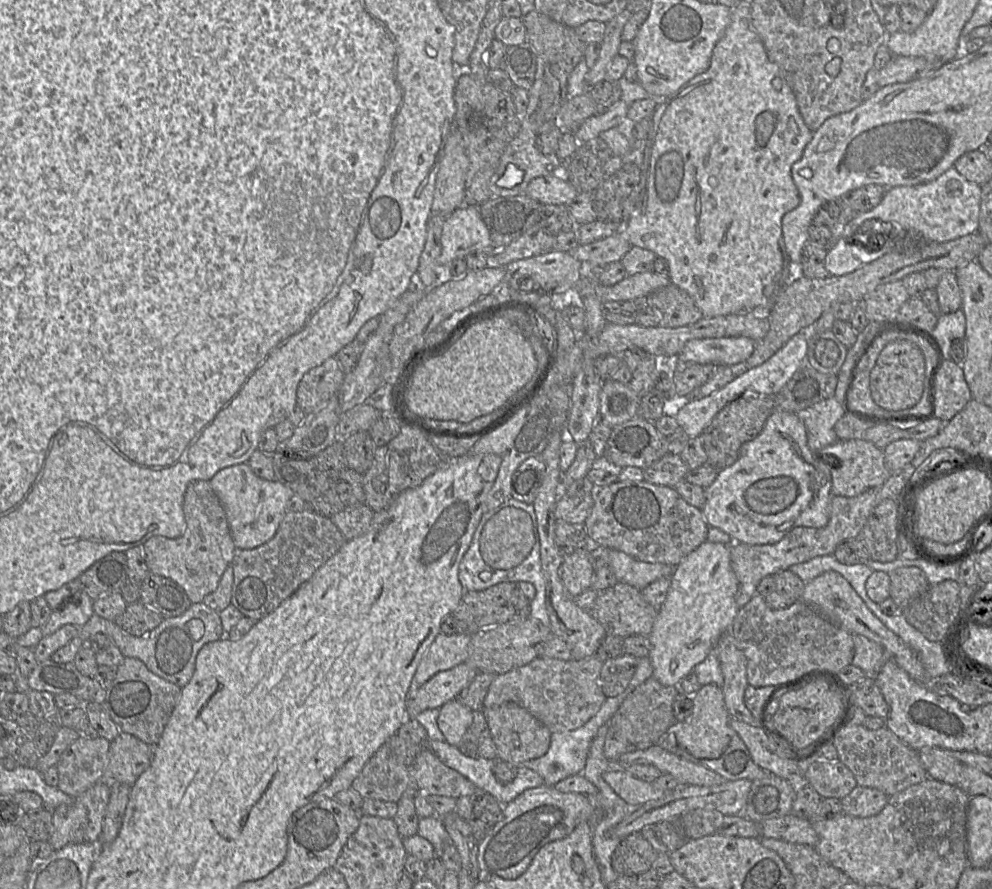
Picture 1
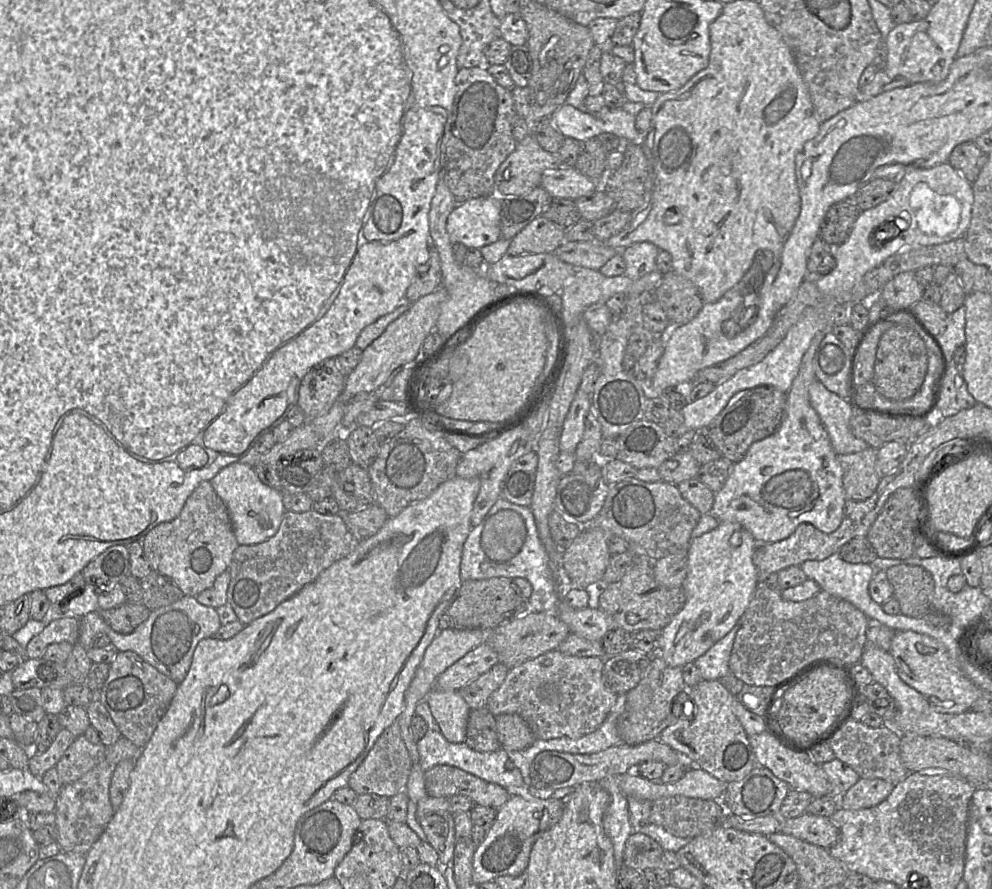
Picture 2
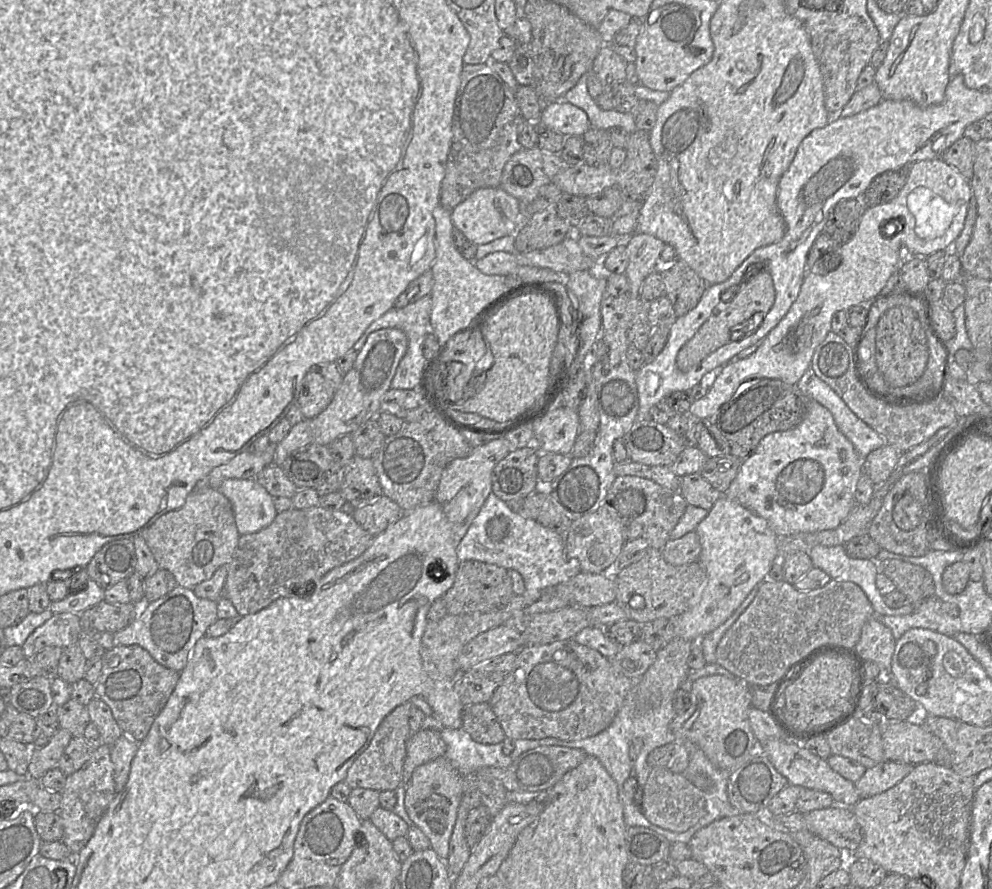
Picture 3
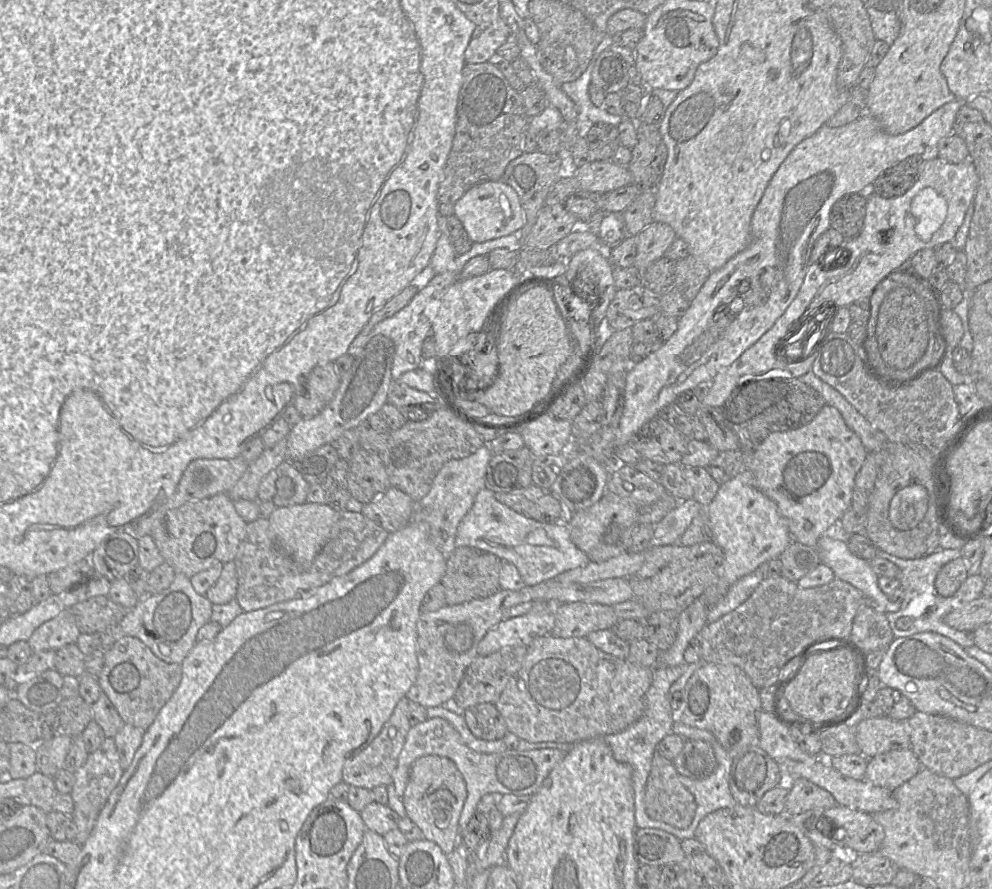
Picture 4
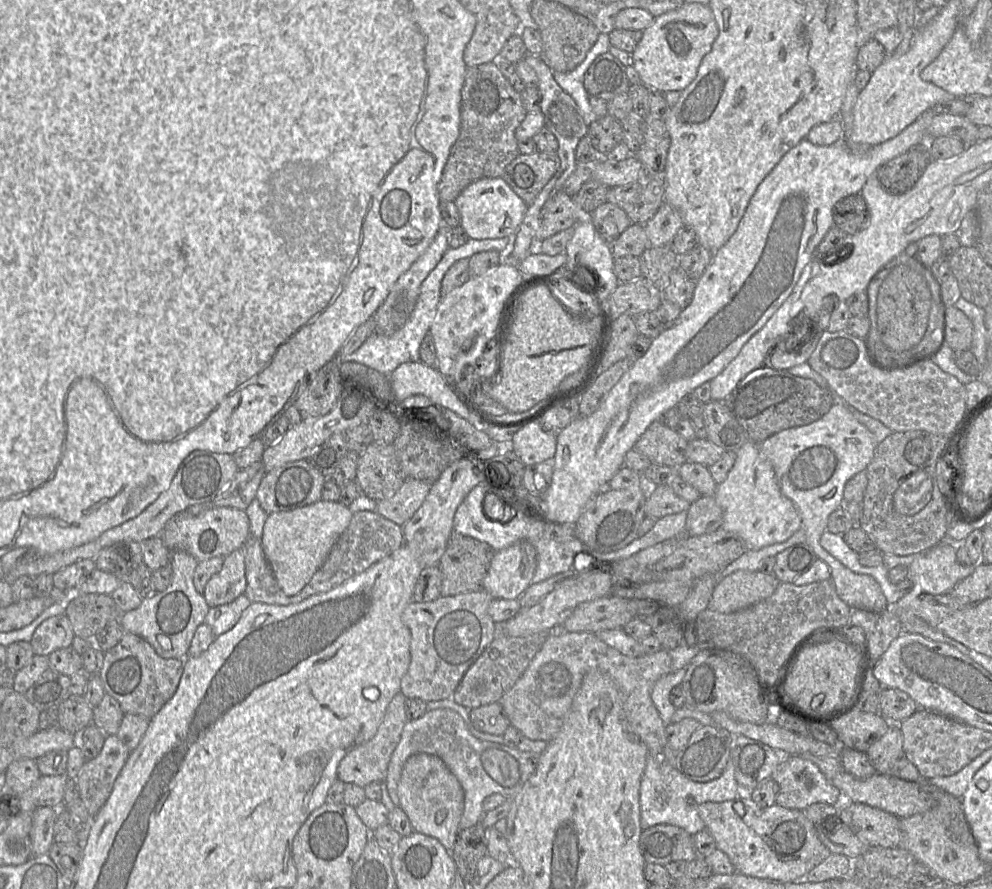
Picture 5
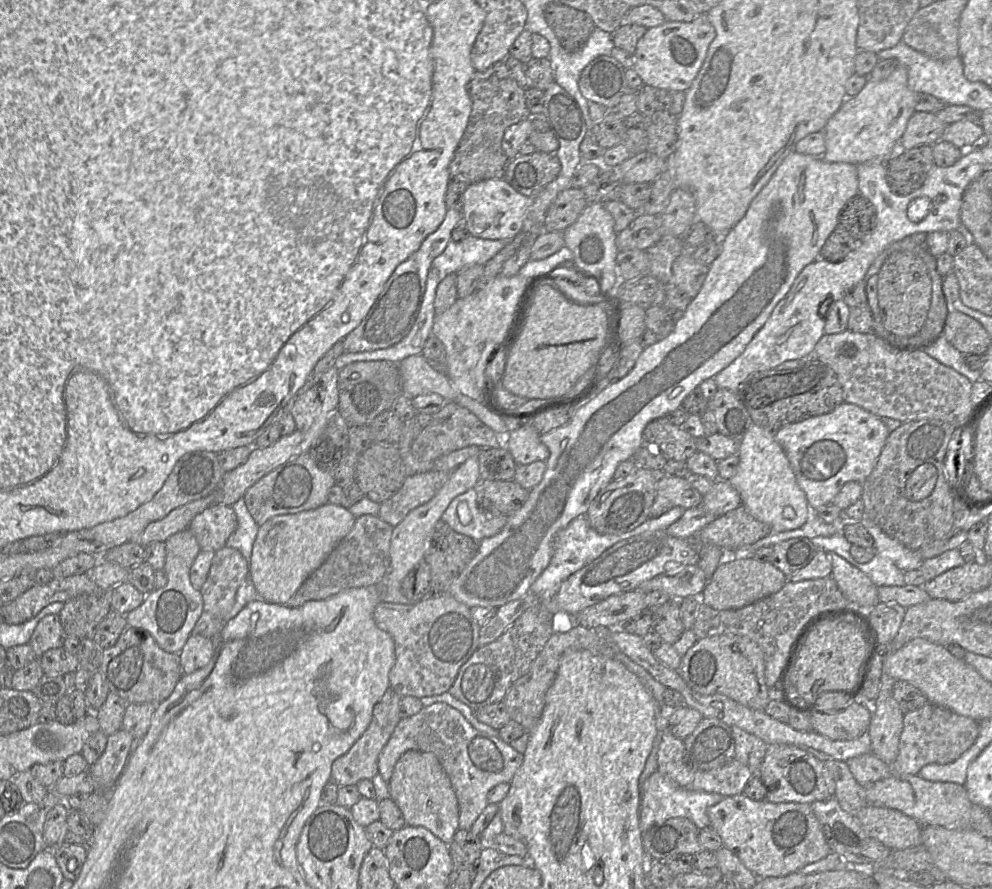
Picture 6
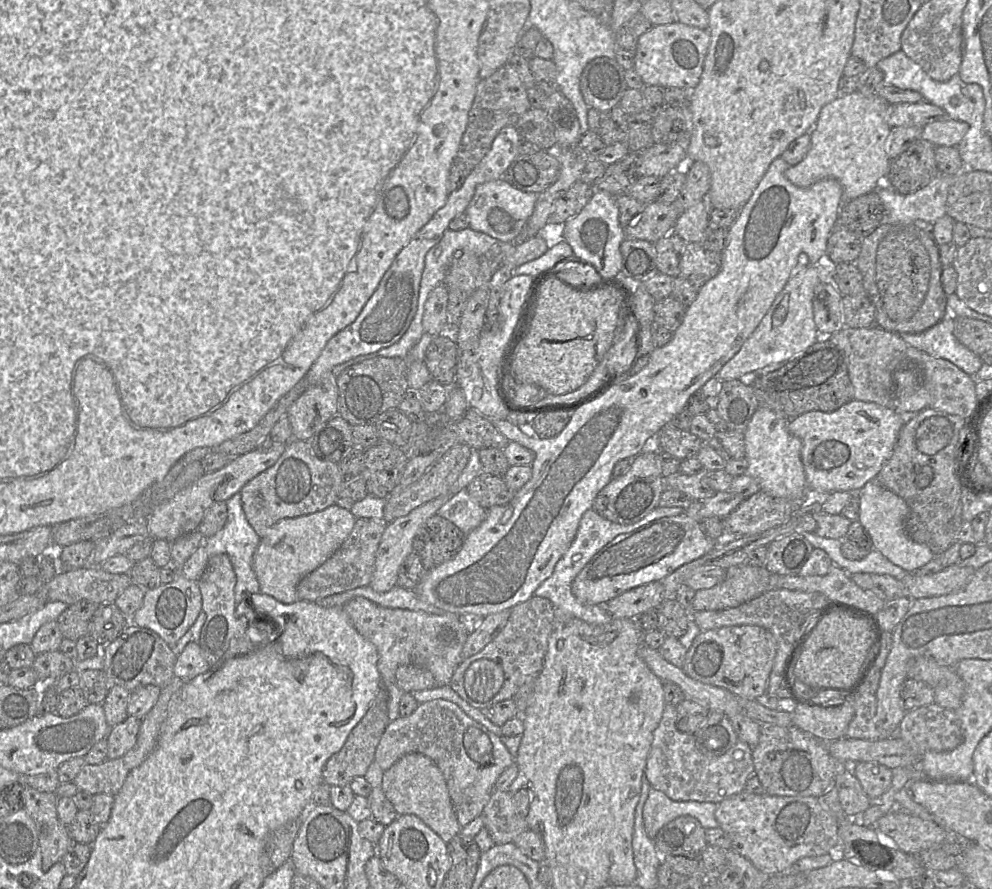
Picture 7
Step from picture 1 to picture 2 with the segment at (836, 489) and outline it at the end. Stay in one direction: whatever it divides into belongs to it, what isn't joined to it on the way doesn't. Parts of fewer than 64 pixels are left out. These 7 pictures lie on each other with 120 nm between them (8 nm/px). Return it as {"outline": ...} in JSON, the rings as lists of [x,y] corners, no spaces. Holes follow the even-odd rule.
{"outline":[[[868,447],[860,452],[838,455],[847,500],[863,501],[875,492],[882,477],[876,466],[877,450]]]}

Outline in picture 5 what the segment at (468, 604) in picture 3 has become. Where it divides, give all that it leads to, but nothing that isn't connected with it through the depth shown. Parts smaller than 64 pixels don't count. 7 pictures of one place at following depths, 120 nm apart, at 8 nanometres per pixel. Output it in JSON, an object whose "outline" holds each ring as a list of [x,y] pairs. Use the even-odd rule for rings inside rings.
{"outline":[[[452,533],[438,564],[442,575],[440,597],[481,590],[493,553],[483,542]]]}

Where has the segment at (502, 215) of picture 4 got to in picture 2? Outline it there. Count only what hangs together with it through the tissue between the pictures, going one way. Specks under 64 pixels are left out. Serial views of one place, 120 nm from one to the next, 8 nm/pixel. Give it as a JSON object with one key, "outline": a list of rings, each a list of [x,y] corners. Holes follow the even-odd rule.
{"outline":[[[490,195],[457,204],[446,222],[451,243],[481,249],[501,239],[500,197],[507,196]]]}

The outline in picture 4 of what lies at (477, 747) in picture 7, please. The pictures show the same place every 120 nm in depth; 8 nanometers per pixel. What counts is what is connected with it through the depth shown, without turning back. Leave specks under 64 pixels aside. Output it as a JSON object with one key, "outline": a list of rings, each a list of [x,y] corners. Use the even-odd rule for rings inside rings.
{"outline":[[[434,717],[411,726],[393,772],[393,785],[402,798],[413,762],[425,755],[438,755],[450,759],[465,781],[467,797],[459,818],[459,832],[468,825],[477,812],[477,804],[485,794],[530,795],[535,794],[551,770],[564,758],[565,751],[551,748],[528,751],[505,750],[499,753],[484,754],[469,748],[458,731],[447,720]]]}

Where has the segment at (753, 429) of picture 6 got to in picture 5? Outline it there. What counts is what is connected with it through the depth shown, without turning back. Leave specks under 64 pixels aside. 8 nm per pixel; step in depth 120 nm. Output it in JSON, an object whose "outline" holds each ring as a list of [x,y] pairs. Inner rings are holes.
{"outline":[[[747,441],[737,451],[737,459],[727,478],[716,487],[714,498],[723,510],[721,527],[734,533],[746,550],[759,550],[781,543],[801,528],[800,515],[781,491],[775,471],[759,449],[760,444]]]}

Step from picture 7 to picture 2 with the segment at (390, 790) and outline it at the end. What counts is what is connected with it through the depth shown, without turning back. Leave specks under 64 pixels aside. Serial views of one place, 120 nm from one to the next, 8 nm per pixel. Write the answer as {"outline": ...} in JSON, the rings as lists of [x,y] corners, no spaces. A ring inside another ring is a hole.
{"outline":[[[427,795],[417,802],[416,817],[426,835],[426,841],[438,854],[438,867],[451,866],[455,848],[455,824],[449,798]]]}

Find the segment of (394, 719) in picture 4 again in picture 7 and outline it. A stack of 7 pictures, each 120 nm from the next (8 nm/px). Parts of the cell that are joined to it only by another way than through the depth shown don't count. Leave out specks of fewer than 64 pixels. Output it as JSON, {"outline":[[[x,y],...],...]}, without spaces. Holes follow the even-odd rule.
{"outline":[[[380,687],[366,714],[352,729],[341,750],[333,754],[325,763],[322,771],[323,782],[330,786],[347,786],[356,777],[365,776],[370,764],[374,761],[379,741],[390,722],[387,691],[385,688]]]}

